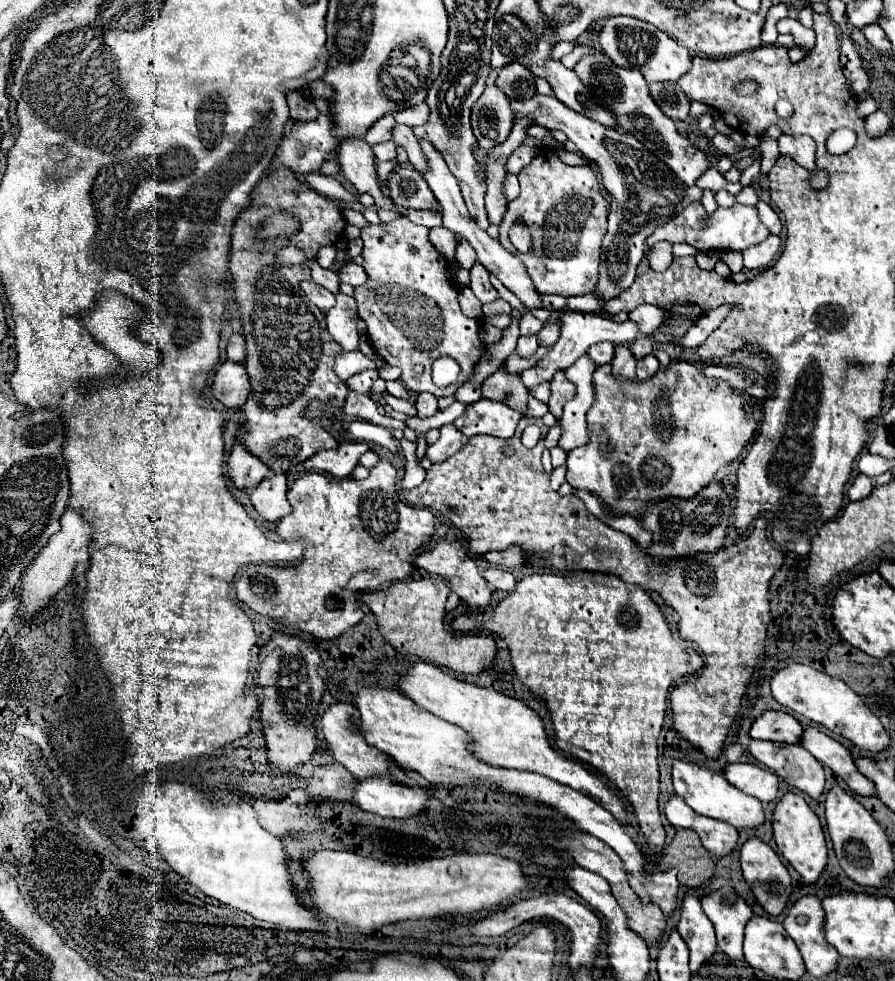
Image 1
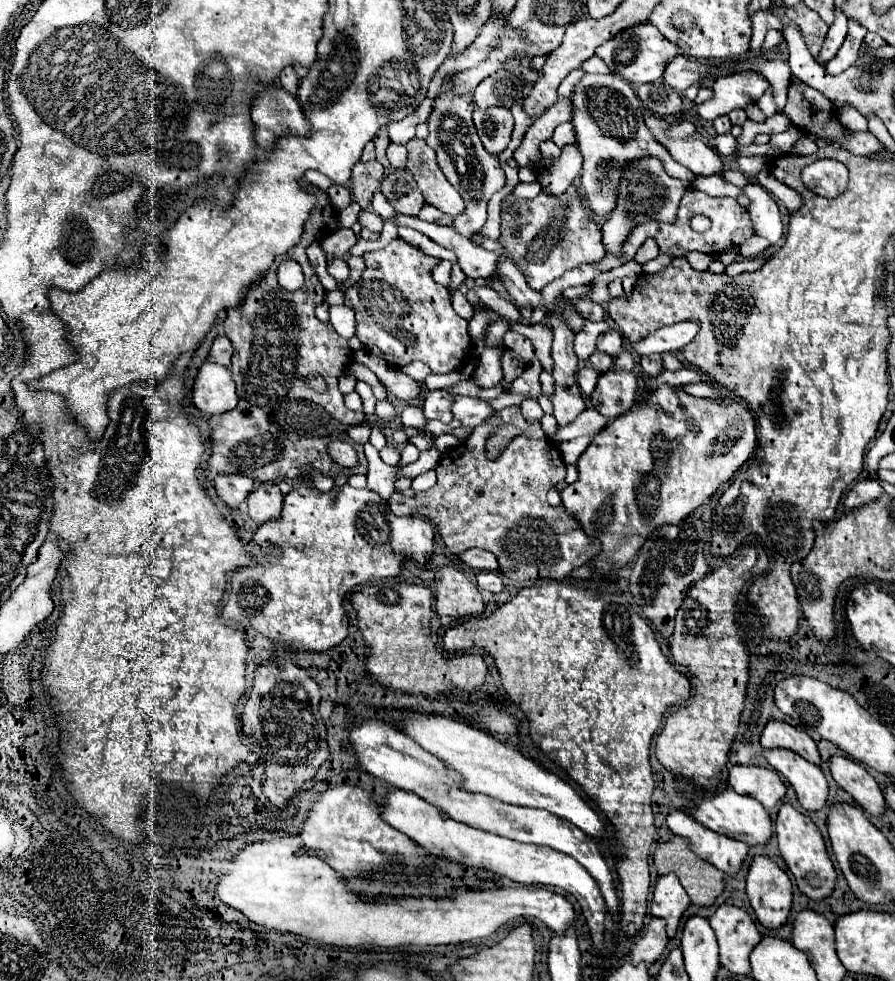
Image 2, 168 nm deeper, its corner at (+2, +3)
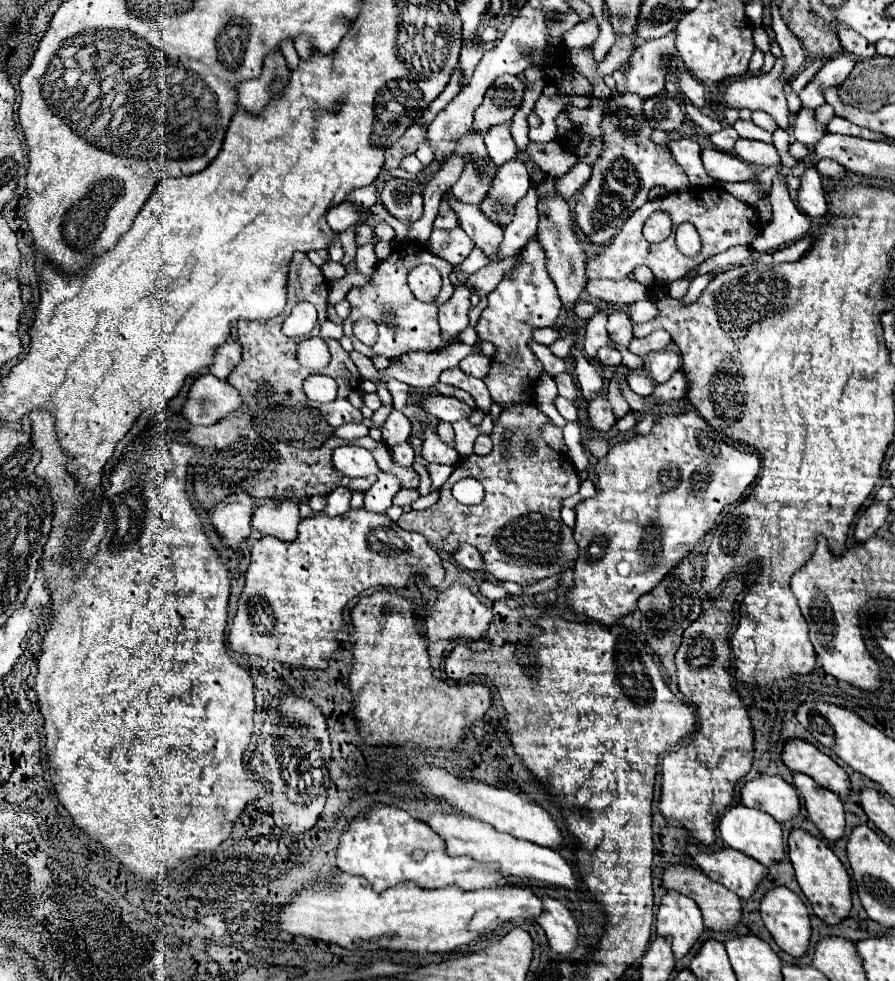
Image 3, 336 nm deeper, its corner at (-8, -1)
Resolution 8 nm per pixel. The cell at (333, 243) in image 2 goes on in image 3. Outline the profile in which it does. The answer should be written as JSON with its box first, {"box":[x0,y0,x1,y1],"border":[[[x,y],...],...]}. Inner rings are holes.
{"box":[356,224,374,246],"border":[[[358,224],[356,226],[356,244],[362,246],[362,244],[368,244],[370,240],[374,238],[374,232],[368,224]]]}

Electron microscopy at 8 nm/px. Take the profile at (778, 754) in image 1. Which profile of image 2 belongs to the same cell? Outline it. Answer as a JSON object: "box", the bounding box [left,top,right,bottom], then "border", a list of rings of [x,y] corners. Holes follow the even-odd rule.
{"box":[764,750,828,812],"border":[[[764,750],[768,764],[782,774],[798,794],[798,802],[808,812],[818,812],[826,806],[828,784],[820,768],[808,764],[802,756],[788,750]]]}

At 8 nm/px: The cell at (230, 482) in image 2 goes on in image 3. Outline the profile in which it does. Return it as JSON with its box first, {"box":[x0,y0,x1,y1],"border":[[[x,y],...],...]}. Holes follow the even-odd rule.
{"box":[212,492,254,546],"border":[[[234,492],[212,510],[212,524],[224,538],[224,546],[240,544],[250,532],[250,518],[254,510],[254,498],[246,492]]]}

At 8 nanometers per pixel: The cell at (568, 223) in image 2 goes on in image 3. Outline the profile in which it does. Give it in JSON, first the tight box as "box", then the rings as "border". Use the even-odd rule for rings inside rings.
{"box":[476,240,562,408],"border":[[[532,240],[520,252],[516,268],[508,270],[500,284],[488,294],[488,308],[480,314],[476,326],[480,340],[496,344],[496,358],[492,360],[492,368],[484,382],[492,394],[492,400],[502,404],[502,408],[506,408],[512,402],[530,400],[526,396],[528,392],[524,390],[524,386],[536,384],[538,374],[542,370],[542,362],[528,348],[528,342],[532,340],[532,330],[553,327],[561,309],[562,302],[554,288],[554,282],[546,272],[546,252],[538,244],[538,240]]]}

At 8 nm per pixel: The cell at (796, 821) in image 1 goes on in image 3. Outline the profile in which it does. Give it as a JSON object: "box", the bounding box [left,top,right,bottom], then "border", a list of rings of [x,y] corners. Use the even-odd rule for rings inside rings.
{"box":[788,828,852,924],"border":[[[794,828],[790,832],[788,848],[790,848],[790,860],[796,870],[796,880],[806,898],[810,900],[814,914],[828,924],[838,924],[840,920],[844,920],[850,914],[852,896],[850,896],[850,876],[840,858],[826,846],[824,840],[800,828]]]}

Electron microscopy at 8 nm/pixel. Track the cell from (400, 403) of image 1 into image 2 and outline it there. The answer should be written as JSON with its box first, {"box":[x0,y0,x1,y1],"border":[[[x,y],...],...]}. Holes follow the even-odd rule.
{"box":[400,406,428,434],"border":[[[408,406],[408,408],[404,408],[400,420],[402,420],[402,424],[404,424],[406,428],[416,428],[416,430],[422,432],[422,434],[428,432],[428,430],[426,430],[426,422],[428,422],[428,418],[424,416],[422,408],[416,408],[416,406]]]}

